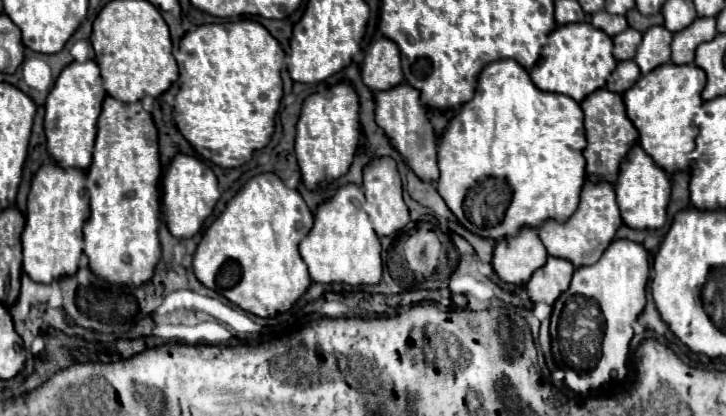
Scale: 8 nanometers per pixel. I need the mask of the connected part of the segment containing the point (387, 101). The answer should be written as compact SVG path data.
M400 83L390 91L376 93L376 123L378 127L390 137L394 147L400 155L408 161L412 171L422 179L434 183L438 179L438 165L436 165L436 135L432 123L428 123L426 107L420 103L418 89L410 87L408 83Z

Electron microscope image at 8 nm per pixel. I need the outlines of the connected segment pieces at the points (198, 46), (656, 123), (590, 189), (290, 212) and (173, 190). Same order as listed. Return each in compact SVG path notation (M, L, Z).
M252 19L204 23L172 42L179 77L162 95L173 107L173 119L180 133L204 159L224 169L246 163L256 147L268 145L274 133L274 117L282 99L281 66L285 56L279 42Z
M664 63L654 71L642 75L634 83L634 87L624 93L624 105L630 121L640 133L642 149L666 173L682 171L688 165L688 157L694 151L694 139L696 139L696 127L692 121L696 109L702 105L700 93L704 85L706 85L706 73L694 63L690 65Z
M586 181L582 187L582 201L576 213L566 221L548 219L542 227L538 227L538 235L548 255L568 259L574 263L574 267L582 267L592 265L600 259L620 225L622 217L618 215L618 203L614 199L614 185L608 181Z
M260 173L226 203L226 209L204 231L194 253L194 275L252 315L272 317L288 311L312 283L298 255L298 243L312 223L312 211L296 189L288 189L274 173Z
M178 153L168 171L164 173L164 181L162 181L162 205L164 205L164 215L166 215L166 223L170 233L176 239L186 239L192 237L200 231L204 219L212 213L216 201L220 199L220 189L218 189L218 179L214 175L214 171L198 157L192 155L184 155Z

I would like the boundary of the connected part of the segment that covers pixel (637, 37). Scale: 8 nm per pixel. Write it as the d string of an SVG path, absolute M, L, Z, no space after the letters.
M632 27L622 31L622 35L614 35L614 57L618 61L634 59L636 47L638 47L640 41L642 41L642 33L632 29Z

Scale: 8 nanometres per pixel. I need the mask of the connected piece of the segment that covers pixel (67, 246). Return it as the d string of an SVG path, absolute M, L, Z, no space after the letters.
M58 163L42 165L28 193L26 229L22 233L24 273L38 283L52 283L64 275L74 275L82 257L82 225L90 215L84 199L86 173L82 169L62 169Z

